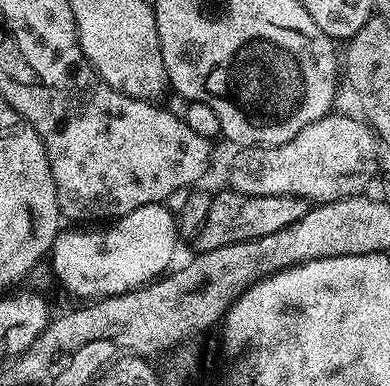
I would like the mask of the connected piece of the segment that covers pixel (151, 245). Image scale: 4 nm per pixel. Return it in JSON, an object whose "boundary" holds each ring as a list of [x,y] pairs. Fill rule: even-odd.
{"boundary":[[[165,203],[159,205],[144,205],[131,211],[125,217],[116,218],[110,229],[93,227],[88,233],[85,227],[69,227],[58,232],[53,241],[51,261],[53,257],[53,273],[57,281],[69,293],[74,293],[81,299],[100,299],[102,297],[117,297],[132,289],[140,289],[156,281],[174,264],[173,256],[177,253],[179,236],[177,232],[177,218]]]}

